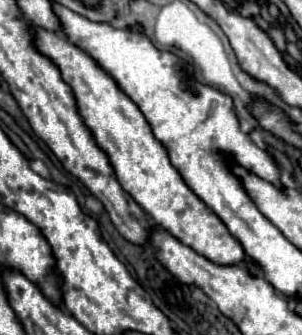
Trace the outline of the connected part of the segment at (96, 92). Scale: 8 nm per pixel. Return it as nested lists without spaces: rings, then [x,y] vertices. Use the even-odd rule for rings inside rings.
[[[36,28],[36,36],[40,36],[40,40],[36,40],[36,48],[40,48],[40,52],[44,52],[60,68],[62,78],[74,90],[78,110],[100,148],[104,148],[108,154],[122,188],[142,206],[154,224],[214,264],[244,264],[246,254],[242,244],[228,232],[224,222],[188,188],[188,184],[172,166],[164,144],[154,138],[150,124],[144,120],[144,114],[118,88],[116,80],[112,80],[112,76],[108,76],[86,52],[70,44],[60,32]]]

